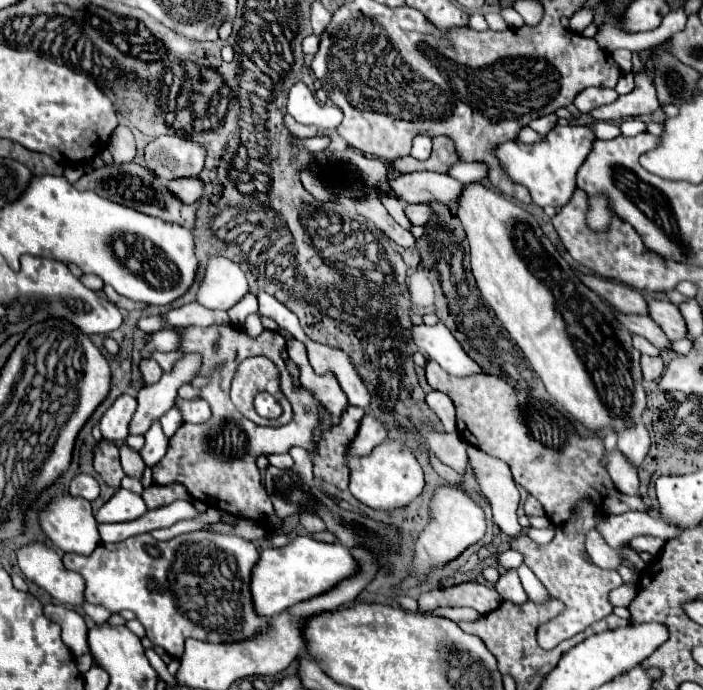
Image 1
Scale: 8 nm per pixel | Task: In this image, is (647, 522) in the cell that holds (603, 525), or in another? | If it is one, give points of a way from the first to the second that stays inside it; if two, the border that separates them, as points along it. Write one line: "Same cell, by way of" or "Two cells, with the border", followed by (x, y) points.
Same cell, by way of (612, 533)

